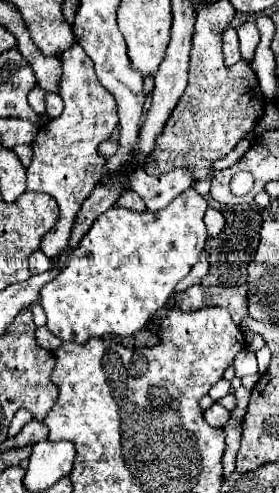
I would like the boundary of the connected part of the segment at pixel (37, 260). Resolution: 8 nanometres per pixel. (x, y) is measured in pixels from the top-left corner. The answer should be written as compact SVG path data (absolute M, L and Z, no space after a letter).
M36 251L28 261L30 261L30 273L32 275L38 275L38 273L52 269L52 261L42 251Z

